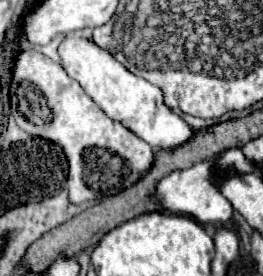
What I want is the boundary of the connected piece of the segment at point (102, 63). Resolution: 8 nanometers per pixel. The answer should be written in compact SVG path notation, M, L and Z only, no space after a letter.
M68 36L60 44L58 52L64 70L80 82L84 92L100 106L100 110L104 110L108 118L124 124L136 136L146 140L154 150L174 150L194 136L194 130L164 104L162 90L148 80L128 72L108 50L96 46L90 40Z

